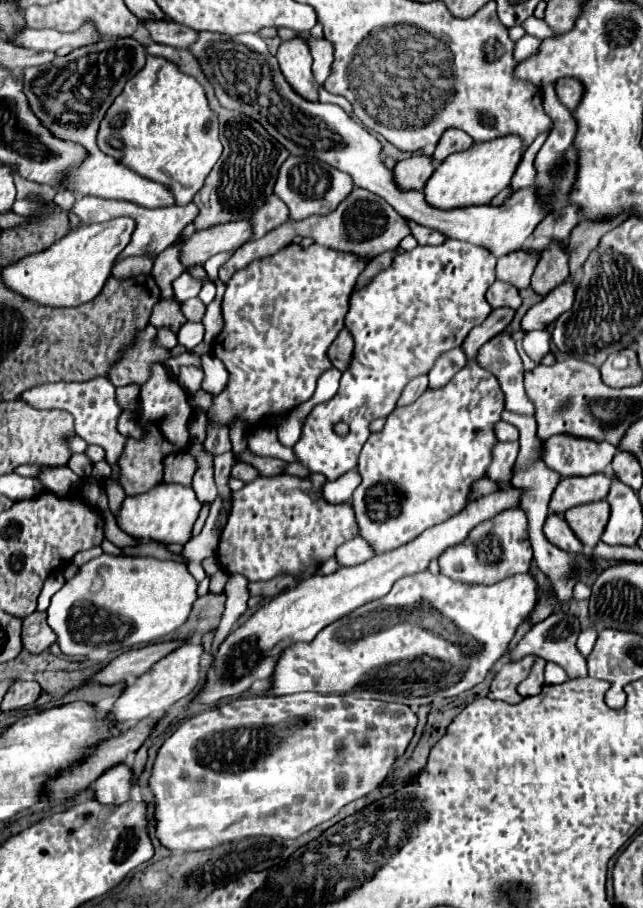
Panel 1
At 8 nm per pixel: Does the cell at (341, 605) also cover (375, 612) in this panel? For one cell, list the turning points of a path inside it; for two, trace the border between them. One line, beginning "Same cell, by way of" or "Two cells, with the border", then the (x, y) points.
Two cells, with the border (316, 636), (327, 626), (343, 619), (343, 616), (347, 616), (347, 614), (354, 612), (357, 608), (386, 596), (391, 591), (393, 584), (398, 580)

